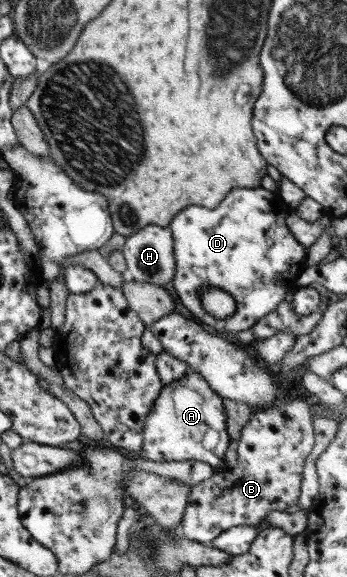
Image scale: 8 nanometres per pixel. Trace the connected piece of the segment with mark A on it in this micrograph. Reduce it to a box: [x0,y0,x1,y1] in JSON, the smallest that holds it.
[140,369,229,468]

